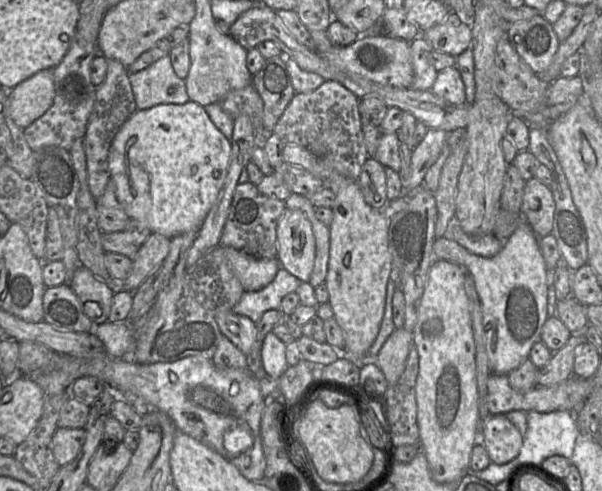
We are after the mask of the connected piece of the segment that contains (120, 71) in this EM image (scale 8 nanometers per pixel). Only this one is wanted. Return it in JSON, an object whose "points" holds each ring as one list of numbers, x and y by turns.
{"points":[[107,59,106,77,96,88,94,107,88,120,84,136,88,185,92,196,98,200,110,180,108,152,112,140,125,121,137,110,128,69,116,59]]}

